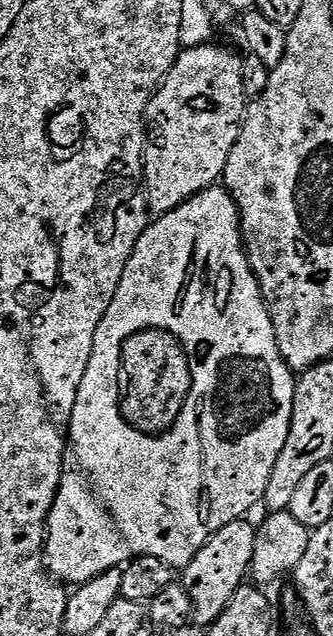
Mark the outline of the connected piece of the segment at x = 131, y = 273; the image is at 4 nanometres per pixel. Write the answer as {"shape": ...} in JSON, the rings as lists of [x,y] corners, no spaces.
{"shape":[[[210,186],[152,222],[156,223],[150,224],[141,233],[140,240],[134,243],[132,256],[118,285],[118,293],[114,293],[114,301],[110,309],[106,309],[106,317],[102,317],[98,333],[94,333],[90,365],[86,369],[86,377],[82,377],[72,424],[68,427],[69,444],[64,457],[64,475],[60,478],[60,488],[52,512],[48,515],[44,541],[46,570],[49,576],[64,585],[90,581],[103,571],[120,567],[137,555],[158,557],[173,569],[188,567],[209,537],[230,521],[245,518],[249,514],[247,511],[263,500],[274,461],[278,461],[278,453],[282,453],[282,445],[286,445],[286,437],[290,433],[296,379],[276,344],[268,304],[260,294],[260,282],[248,263],[240,234],[240,213],[236,210],[231,193],[223,186]]]}

